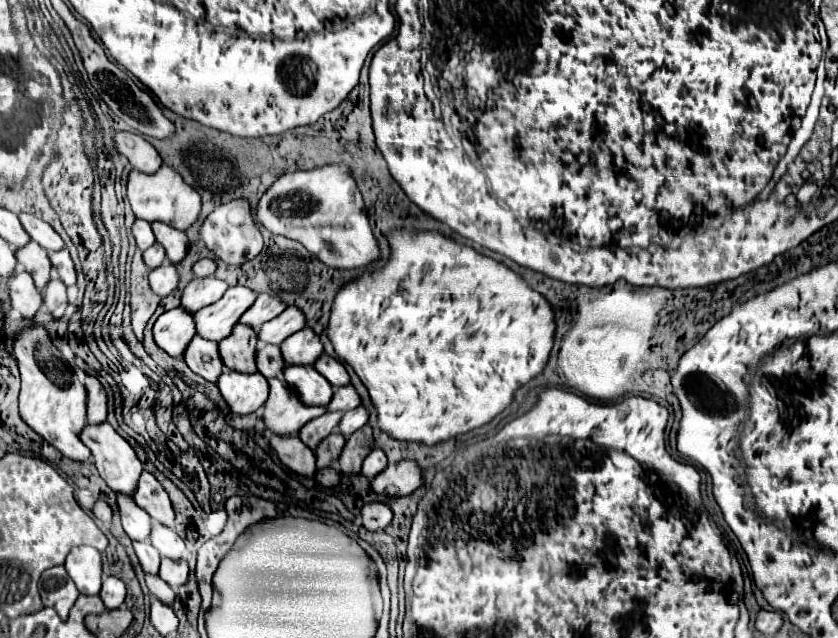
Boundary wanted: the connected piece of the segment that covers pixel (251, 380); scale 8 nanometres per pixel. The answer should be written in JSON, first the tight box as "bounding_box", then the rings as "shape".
{"bounding_box":[218,371,268,413],"shape":[[[224,371],[218,379],[220,393],[234,413],[254,413],[268,399],[268,381],[258,371],[244,375],[238,371]]]}

